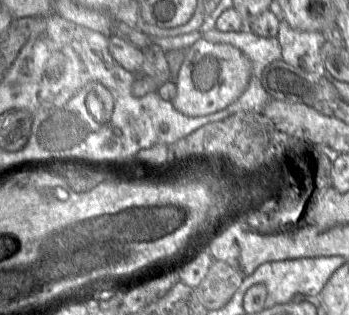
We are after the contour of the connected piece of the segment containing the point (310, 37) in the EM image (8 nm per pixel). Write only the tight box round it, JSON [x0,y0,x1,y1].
[277,18,327,75]

